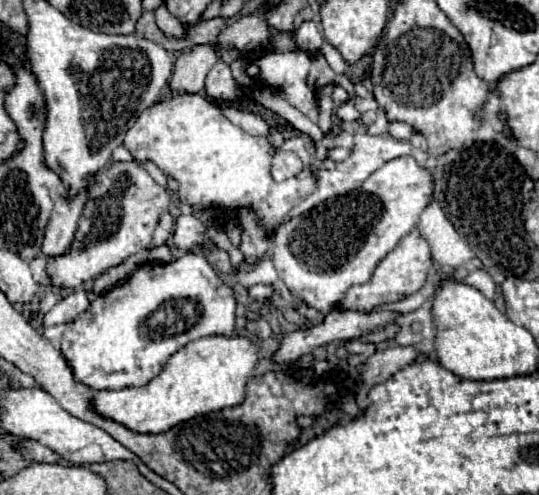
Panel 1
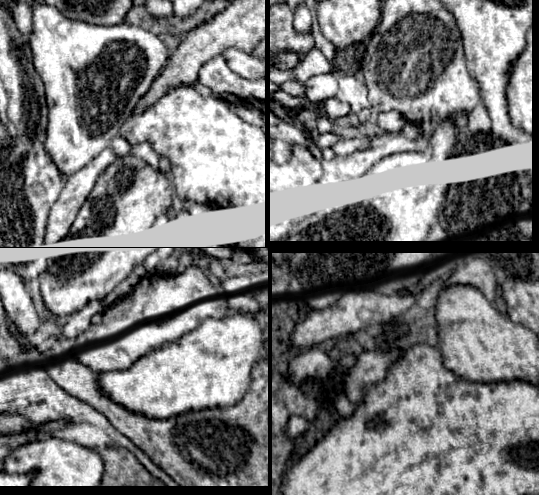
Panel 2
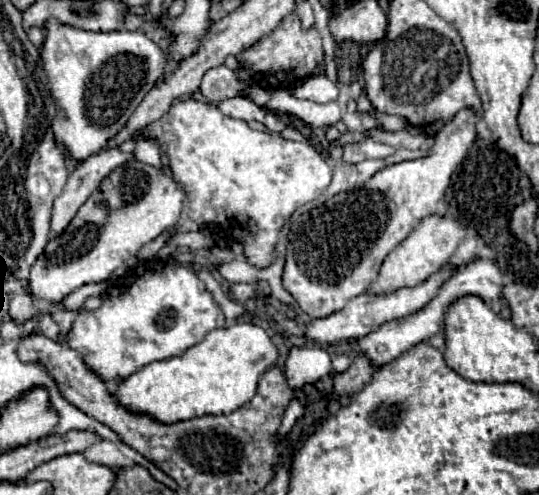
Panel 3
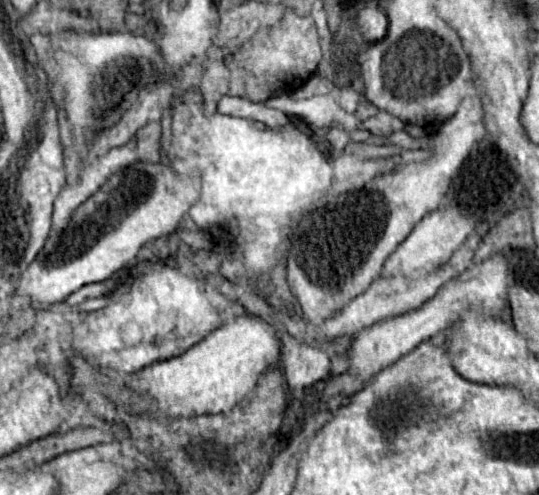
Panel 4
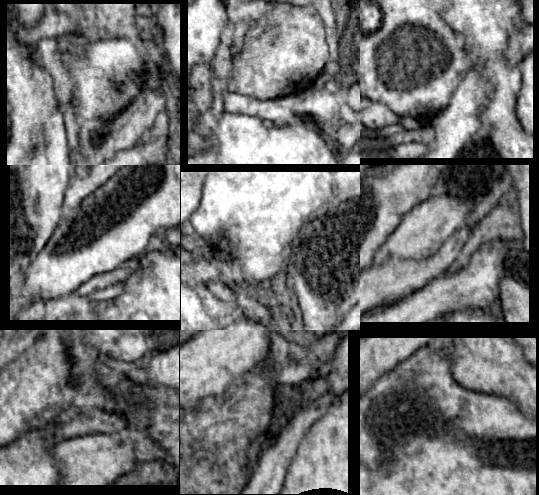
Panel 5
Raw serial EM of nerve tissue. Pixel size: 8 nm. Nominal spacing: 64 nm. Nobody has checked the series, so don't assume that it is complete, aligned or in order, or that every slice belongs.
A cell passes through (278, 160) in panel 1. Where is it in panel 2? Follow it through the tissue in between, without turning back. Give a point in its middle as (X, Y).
(282, 150)

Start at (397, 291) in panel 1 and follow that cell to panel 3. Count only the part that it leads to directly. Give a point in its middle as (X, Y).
(428, 250)

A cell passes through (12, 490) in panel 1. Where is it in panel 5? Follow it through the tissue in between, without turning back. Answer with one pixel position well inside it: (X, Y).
(93, 461)

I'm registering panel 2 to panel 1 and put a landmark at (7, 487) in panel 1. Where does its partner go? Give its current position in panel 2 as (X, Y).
(1, 466)

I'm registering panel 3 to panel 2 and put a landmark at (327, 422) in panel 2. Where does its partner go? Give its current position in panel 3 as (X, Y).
(326, 415)

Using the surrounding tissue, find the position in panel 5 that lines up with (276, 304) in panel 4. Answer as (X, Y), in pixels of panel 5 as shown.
(276, 311)

